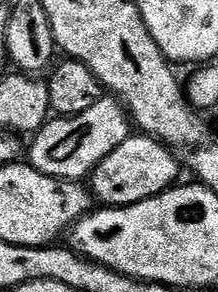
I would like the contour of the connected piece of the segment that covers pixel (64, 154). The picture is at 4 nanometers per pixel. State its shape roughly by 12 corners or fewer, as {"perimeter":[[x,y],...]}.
{"perimeter":[[104,97],[52,118],[29,143],[49,177],[83,181],[133,124]]}

